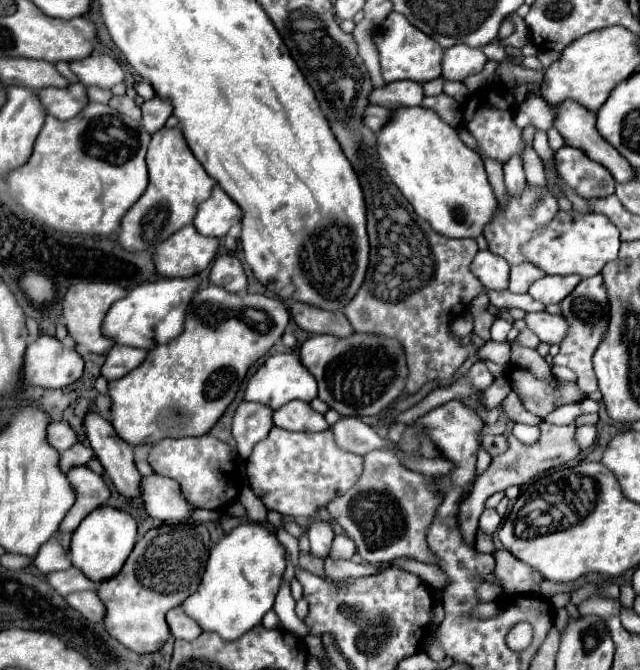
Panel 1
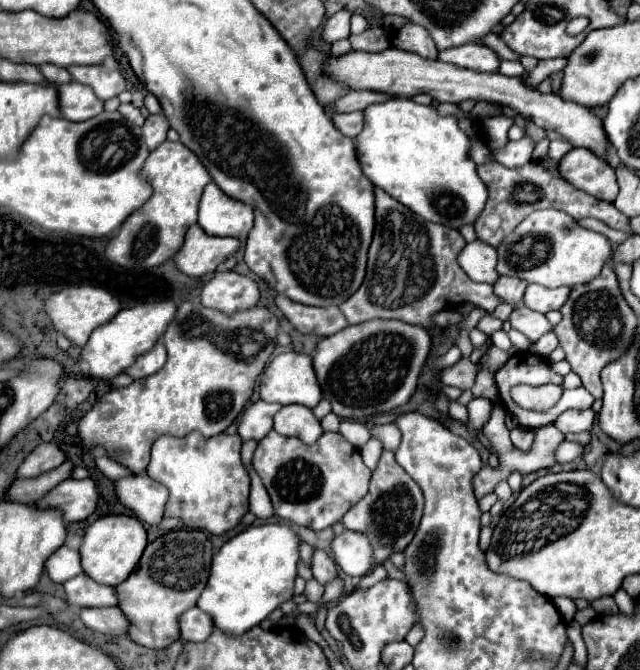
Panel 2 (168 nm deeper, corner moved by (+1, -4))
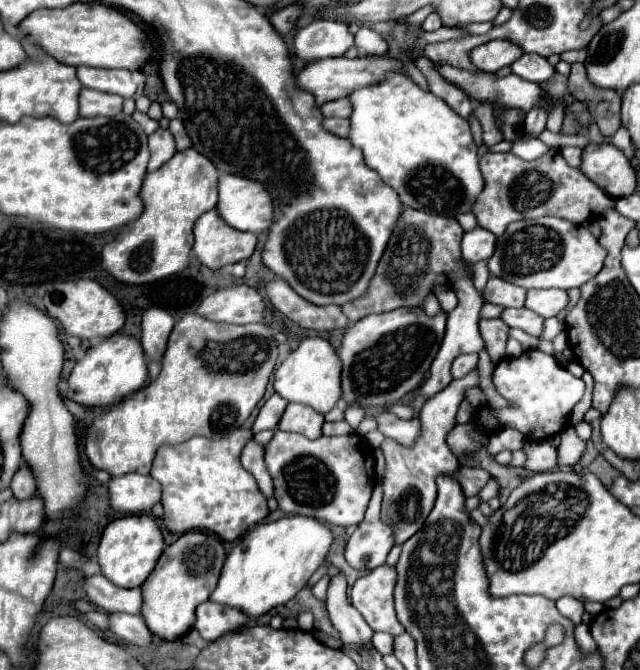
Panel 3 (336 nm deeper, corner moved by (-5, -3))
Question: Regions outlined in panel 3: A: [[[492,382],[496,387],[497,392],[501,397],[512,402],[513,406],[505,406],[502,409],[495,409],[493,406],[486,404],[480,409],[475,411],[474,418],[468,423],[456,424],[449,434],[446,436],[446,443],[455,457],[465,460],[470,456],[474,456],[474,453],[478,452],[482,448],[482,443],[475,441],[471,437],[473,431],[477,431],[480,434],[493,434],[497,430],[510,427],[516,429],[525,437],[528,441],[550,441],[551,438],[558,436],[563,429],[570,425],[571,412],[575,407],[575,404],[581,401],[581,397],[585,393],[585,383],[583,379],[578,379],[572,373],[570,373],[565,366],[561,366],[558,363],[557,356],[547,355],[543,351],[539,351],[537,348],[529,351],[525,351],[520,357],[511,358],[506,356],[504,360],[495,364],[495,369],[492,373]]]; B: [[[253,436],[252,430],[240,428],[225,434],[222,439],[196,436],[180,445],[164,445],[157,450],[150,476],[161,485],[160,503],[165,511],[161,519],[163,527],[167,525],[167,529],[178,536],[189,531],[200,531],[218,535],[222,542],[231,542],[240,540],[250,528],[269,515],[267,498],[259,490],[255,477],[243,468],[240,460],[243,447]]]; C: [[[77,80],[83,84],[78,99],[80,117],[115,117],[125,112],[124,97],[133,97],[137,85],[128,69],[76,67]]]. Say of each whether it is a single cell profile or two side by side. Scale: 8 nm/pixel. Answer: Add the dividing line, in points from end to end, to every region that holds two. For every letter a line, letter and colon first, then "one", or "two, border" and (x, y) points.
A: one
B: one
C: two, border (84, 88), (95, 88), (103, 92), (116, 93), (123, 97)

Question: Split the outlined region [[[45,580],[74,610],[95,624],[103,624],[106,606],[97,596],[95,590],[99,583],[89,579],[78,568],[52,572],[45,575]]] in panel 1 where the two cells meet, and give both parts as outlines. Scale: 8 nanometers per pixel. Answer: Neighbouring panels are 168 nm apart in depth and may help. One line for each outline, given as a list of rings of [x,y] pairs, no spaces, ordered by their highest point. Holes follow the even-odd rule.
[[[75,567],[45,575],[45,580],[52,586],[53,591],[56,591],[57,594],[63,597],[76,592],[95,591],[99,589],[98,582],[92,581],[92,579],[89,579]]]
[[[83,591],[68,594],[65,601],[74,610],[95,624],[103,624],[106,606],[95,591]]]

